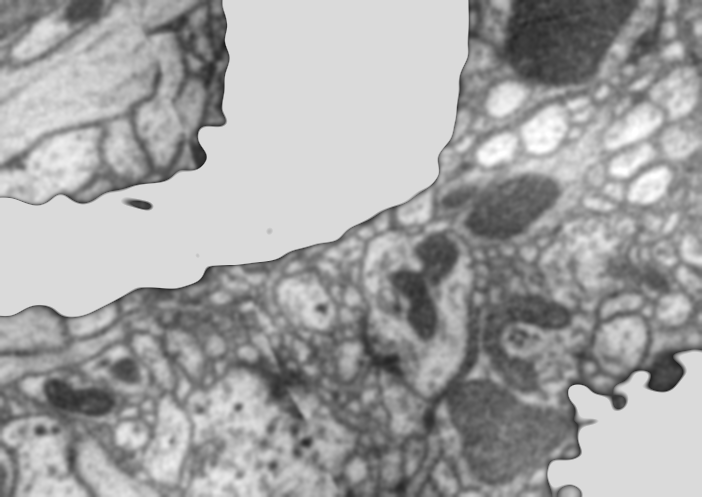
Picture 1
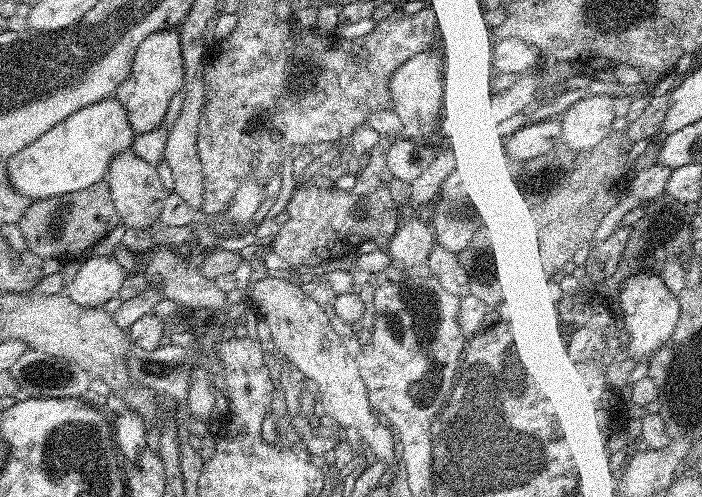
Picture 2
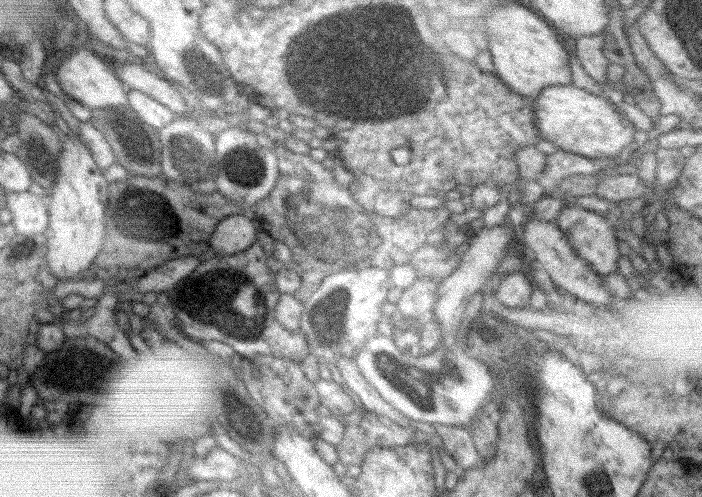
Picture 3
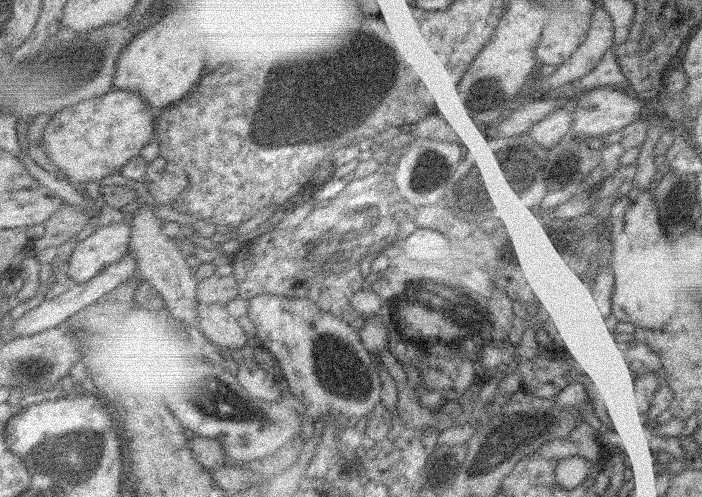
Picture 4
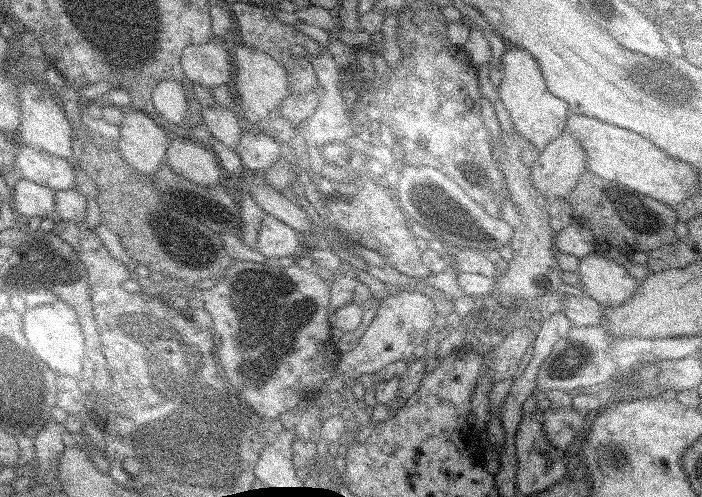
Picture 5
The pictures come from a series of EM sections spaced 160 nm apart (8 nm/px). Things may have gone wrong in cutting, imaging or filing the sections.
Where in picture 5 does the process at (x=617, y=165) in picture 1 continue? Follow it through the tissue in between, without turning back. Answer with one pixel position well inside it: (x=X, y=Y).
(x=38, y=167)

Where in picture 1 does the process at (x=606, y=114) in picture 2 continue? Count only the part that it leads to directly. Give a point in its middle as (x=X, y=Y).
(x=547, y=128)

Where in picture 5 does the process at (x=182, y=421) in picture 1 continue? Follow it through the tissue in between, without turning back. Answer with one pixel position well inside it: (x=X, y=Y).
(x=540, y=468)

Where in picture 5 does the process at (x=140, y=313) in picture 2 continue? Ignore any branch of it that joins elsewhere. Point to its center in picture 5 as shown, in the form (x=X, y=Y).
(x=583, y=312)

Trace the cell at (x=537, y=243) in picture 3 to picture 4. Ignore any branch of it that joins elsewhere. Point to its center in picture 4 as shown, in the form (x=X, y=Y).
(x=49, y=314)

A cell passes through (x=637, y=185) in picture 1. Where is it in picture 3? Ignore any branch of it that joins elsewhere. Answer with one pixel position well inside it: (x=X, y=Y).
(x=9, y=171)

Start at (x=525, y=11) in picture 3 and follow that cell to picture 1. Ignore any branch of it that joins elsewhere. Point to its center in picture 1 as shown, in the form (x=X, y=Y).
(x=161, y=122)

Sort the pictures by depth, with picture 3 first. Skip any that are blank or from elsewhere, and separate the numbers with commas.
3, 4, 2, 5, 1

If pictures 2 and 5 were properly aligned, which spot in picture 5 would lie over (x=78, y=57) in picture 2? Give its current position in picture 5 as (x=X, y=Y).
(x=601, y=68)

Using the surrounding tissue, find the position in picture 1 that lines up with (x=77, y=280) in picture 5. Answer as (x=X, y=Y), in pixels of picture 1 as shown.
(x=599, y=274)

